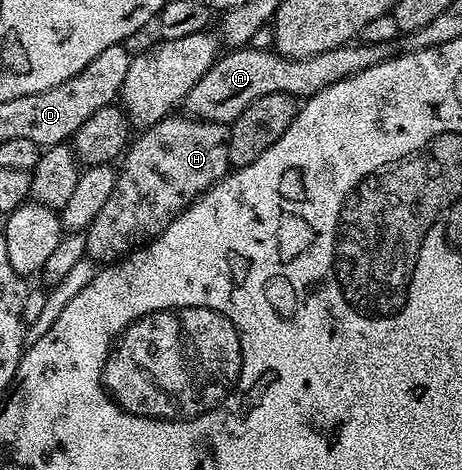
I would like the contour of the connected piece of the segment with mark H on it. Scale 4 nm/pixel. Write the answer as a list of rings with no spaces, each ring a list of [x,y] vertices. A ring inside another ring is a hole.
[[[176,117],[163,118],[127,147],[114,192],[110,192],[110,200],[102,204],[86,231],[87,257],[93,262],[111,264],[153,242],[187,206],[229,173],[229,127],[223,122]]]

